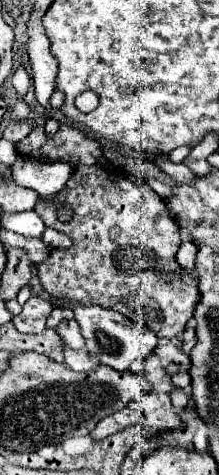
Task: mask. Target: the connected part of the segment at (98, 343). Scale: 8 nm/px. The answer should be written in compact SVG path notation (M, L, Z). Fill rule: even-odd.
M55 299L55 301L59 307L71 307L73 309L75 319L81 327L81 335L85 337L87 353L91 357L97 357L101 365L109 365L117 371L127 371L133 361L145 359L149 353L153 353L153 349L157 345L157 337L151 329L147 329L145 325L141 325L129 317L123 317L117 311L103 309L97 305L85 307L85 305L73 305L69 301L59 301L59 299Z

